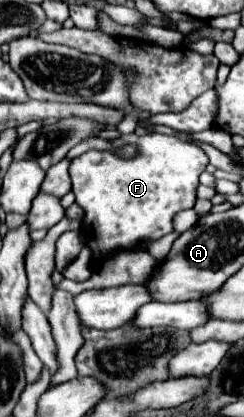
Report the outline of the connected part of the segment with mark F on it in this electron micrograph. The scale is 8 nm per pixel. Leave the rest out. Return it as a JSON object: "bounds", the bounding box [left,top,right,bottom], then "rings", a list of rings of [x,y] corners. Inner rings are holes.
{"bounds":[69,135,209,259],"rings":[[[121,135],[119,139],[111,141],[113,147],[121,149],[125,145],[135,145],[137,153],[131,159],[123,159],[115,151],[87,151],[81,157],[71,161],[69,173],[73,181],[73,193],[77,197],[77,203],[85,209],[85,217],[81,221],[81,233],[87,241],[85,245],[91,249],[93,259],[105,259],[115,251],[141,251],[145,243],[161,239],[163,235],[173,231],[173,217],[179,211],[193,209],[197,201],[197,185],[199,175],[209,165],[209,159],[205,151],[189,141],[183,141],[179,137],[167,137],[167,135]]]}

